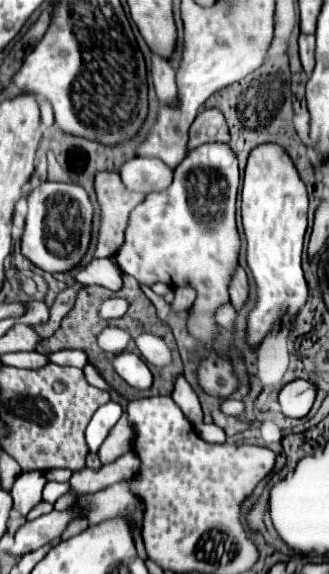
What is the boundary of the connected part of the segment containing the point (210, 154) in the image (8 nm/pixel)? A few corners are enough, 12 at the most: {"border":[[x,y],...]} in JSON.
{"border":[[205,143],[131,211],[115,255],[141,285],[195,289],[197,379],[239,387],[217,309],[241,239],[239,167]]}

